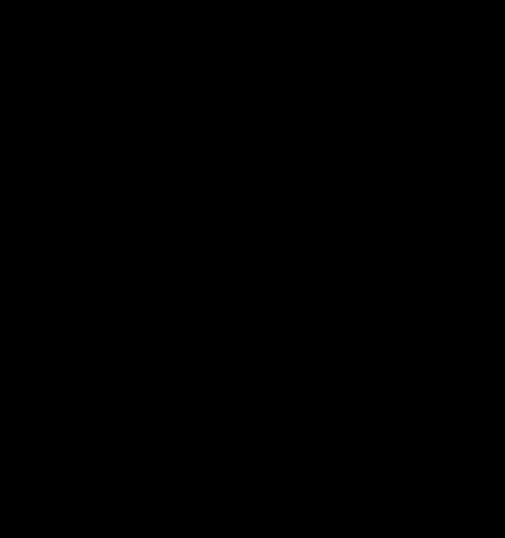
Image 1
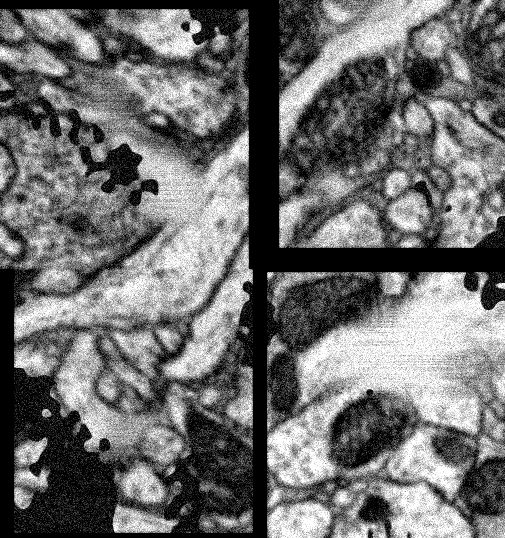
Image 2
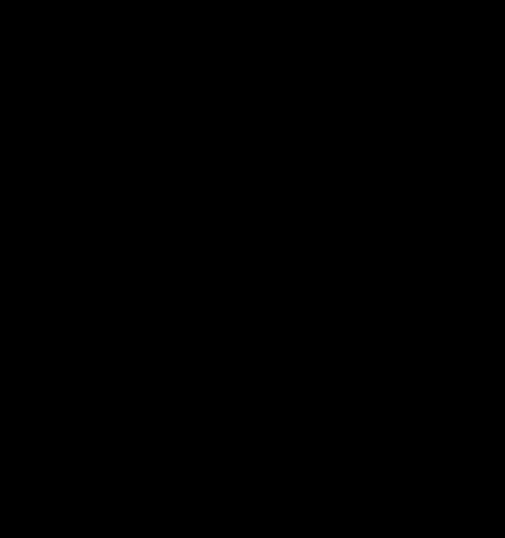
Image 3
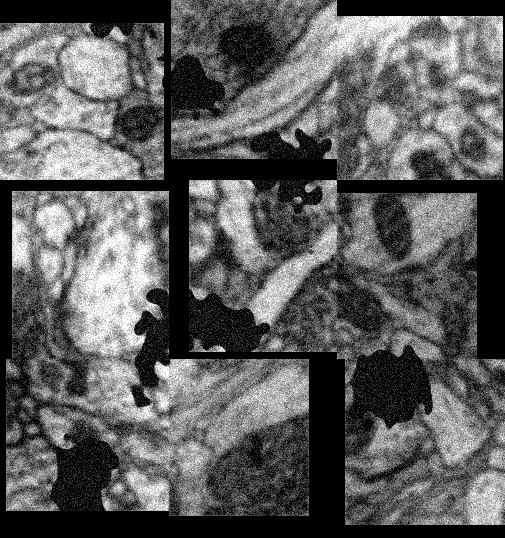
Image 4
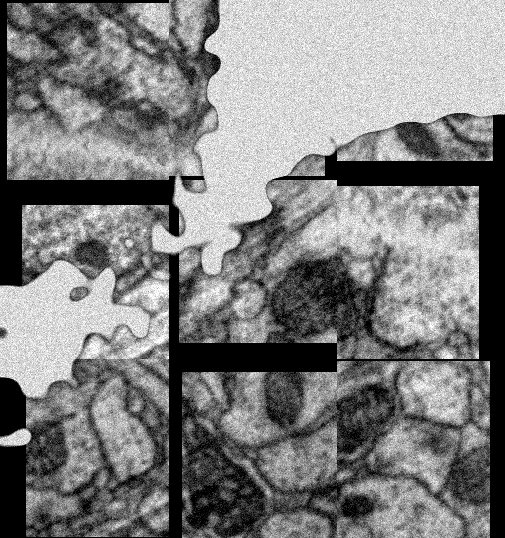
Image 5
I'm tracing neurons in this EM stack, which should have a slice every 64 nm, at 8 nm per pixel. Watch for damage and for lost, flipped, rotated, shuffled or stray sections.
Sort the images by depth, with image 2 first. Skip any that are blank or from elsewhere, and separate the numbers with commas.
2, 5, 4

